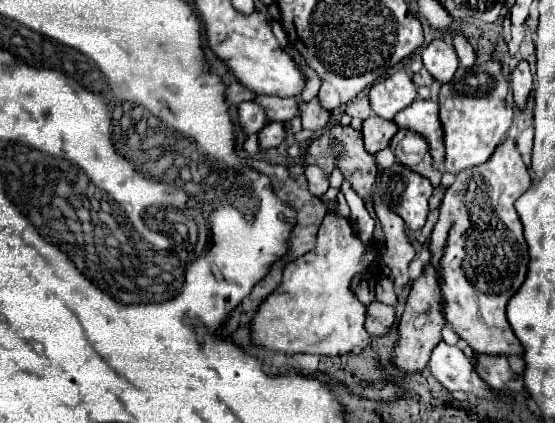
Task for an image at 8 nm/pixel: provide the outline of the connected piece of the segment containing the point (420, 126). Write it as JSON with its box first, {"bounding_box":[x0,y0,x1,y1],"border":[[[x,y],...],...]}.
{"bounding_box":[394,99,444,165],"border":[[[416,99],[412,105],[408,105],[400,115],[394,117],[394,123],[400,129],[410,129],[420,133],[428,145],[430,155],[436,165],[444,161],[444,141],[440,131],[440,119],[438,119],[438,103],[432,99]]]}

